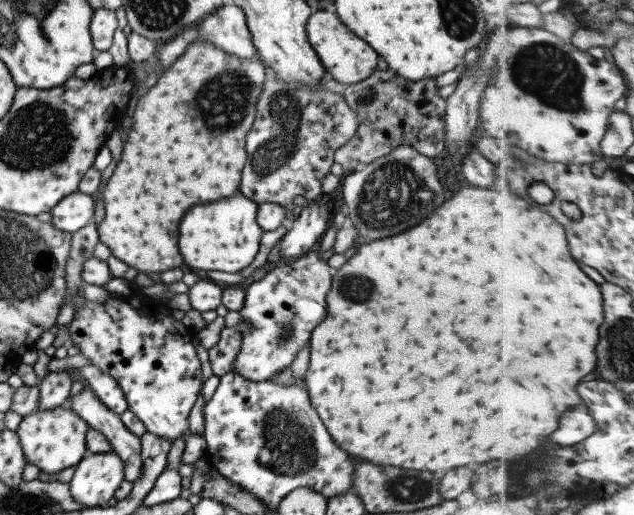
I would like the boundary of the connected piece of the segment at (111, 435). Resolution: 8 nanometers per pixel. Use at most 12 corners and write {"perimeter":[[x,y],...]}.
{"perimeter":[[85,385],[70,407],[108,440],[123,479],[141,474],[139,437]]}

